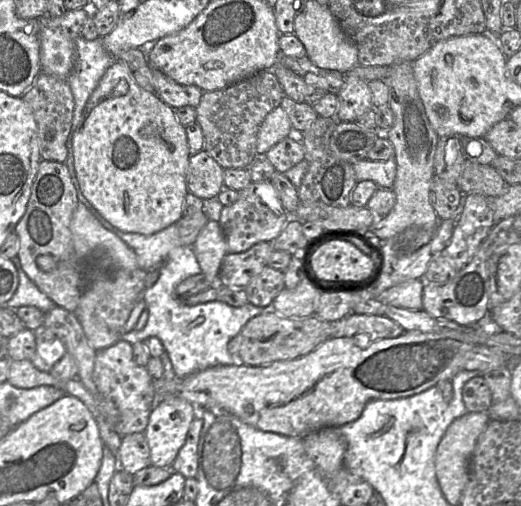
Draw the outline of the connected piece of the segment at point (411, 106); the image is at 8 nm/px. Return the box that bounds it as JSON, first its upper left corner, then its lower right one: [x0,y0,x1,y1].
[367,62,440,241]

